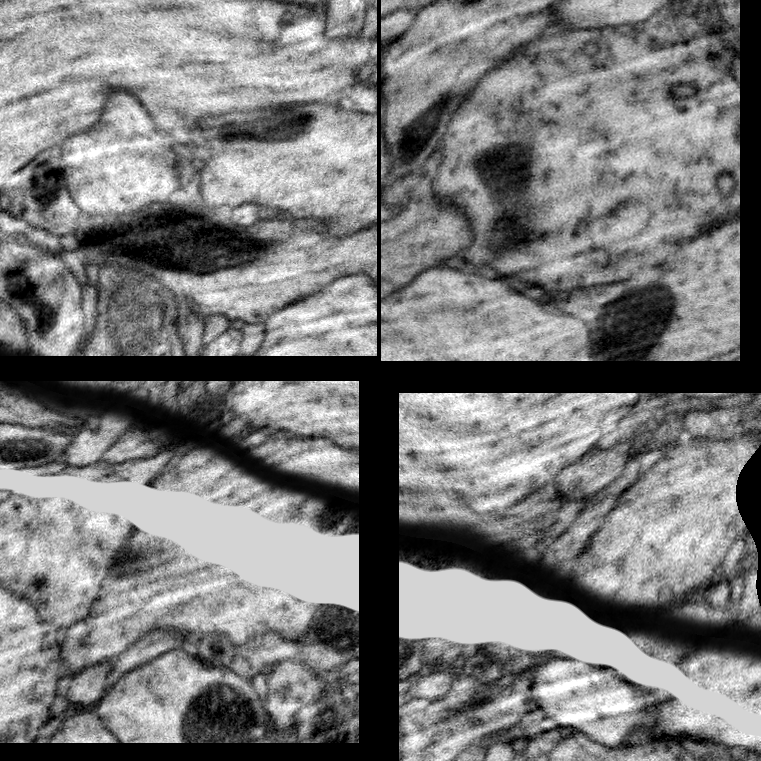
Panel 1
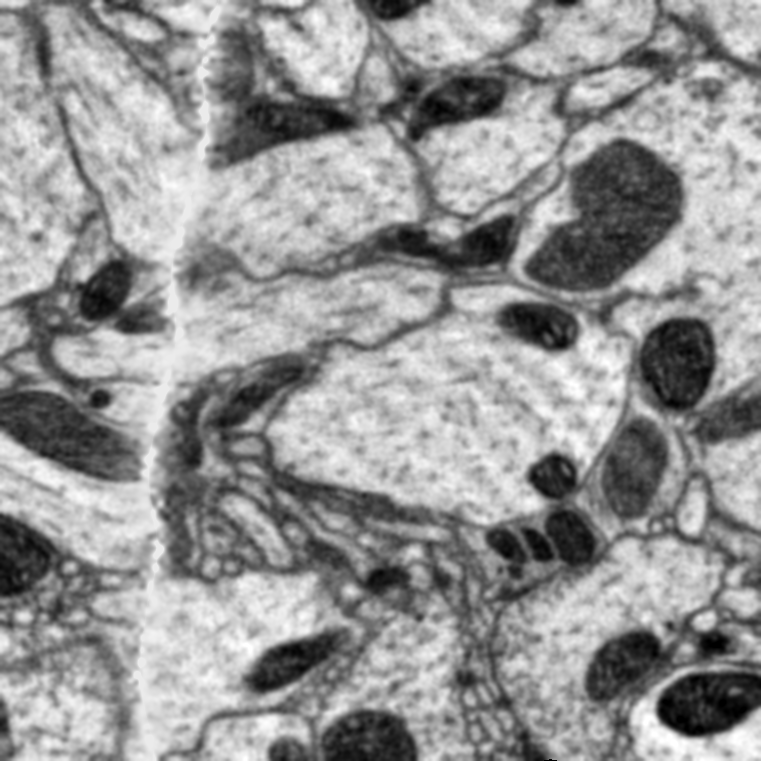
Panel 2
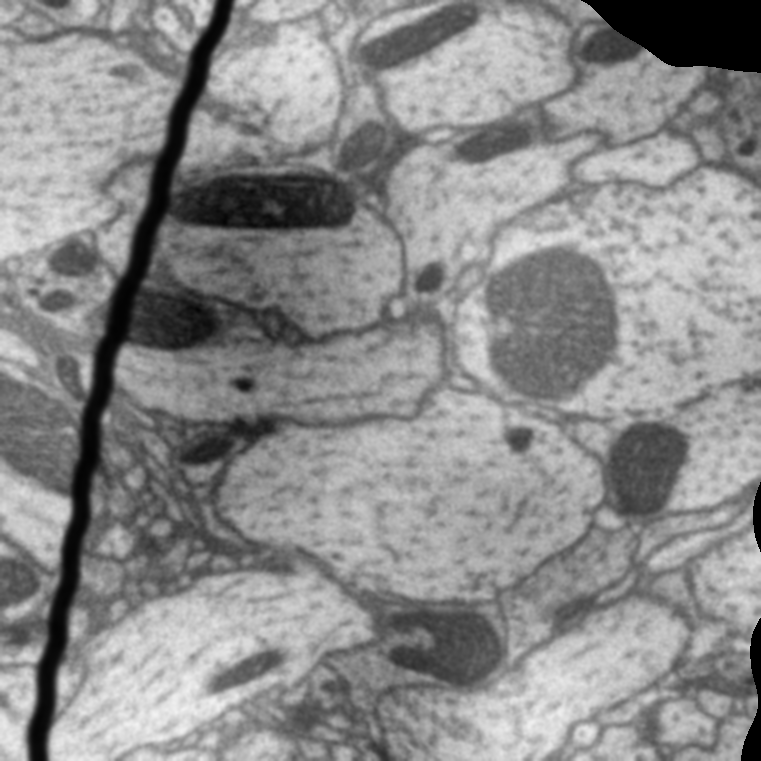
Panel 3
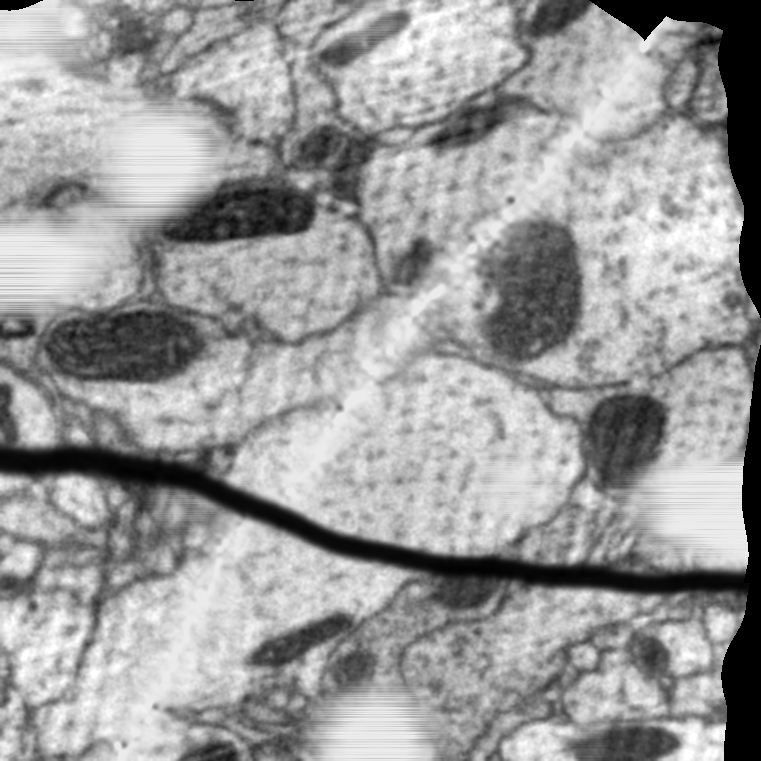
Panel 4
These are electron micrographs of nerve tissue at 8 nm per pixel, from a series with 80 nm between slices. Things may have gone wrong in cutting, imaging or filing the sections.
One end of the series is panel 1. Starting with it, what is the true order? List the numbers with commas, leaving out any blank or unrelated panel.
1, 4, 3, 2

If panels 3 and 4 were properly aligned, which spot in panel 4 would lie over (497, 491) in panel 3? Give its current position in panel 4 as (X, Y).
(459, 455)

